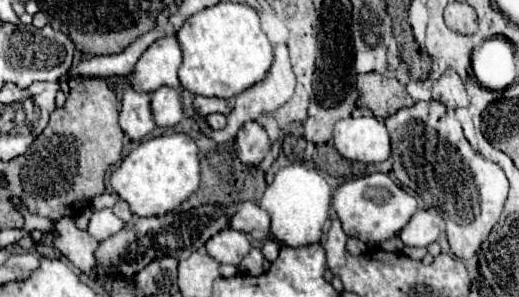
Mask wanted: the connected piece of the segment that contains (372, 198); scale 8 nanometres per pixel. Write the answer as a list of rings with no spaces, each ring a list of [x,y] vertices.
[[[370,174],[344,182],[332,198],[332,208],[336,210],[348,236],[354,236],[366,244],[378,244],[396,236],[408,224],[408,220],[416,212],[416,200],[400,186],[396,186],[386,174]]]

